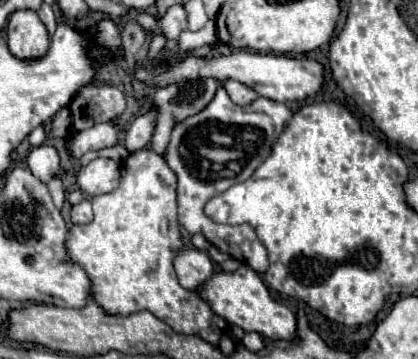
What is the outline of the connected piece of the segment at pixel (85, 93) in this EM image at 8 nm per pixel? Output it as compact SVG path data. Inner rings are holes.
M83 87L77 97L71 101L73 129L81 131L95 123L107 123L113 117L113 103L117 103L115 87Z

